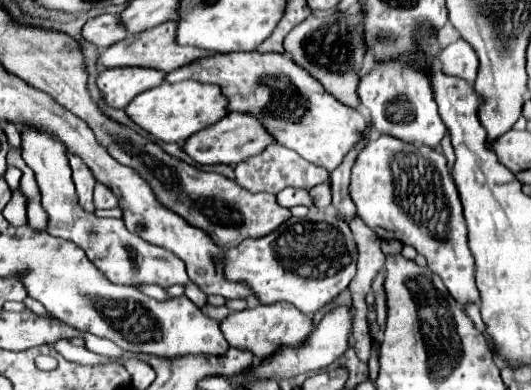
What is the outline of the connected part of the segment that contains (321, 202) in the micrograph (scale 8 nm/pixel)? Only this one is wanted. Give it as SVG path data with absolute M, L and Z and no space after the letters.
M322 183L320 187L312 187L310 189L310 195L312 195L312 201L314 201L314 207L324 211L328 205L330 205L330 183Z

